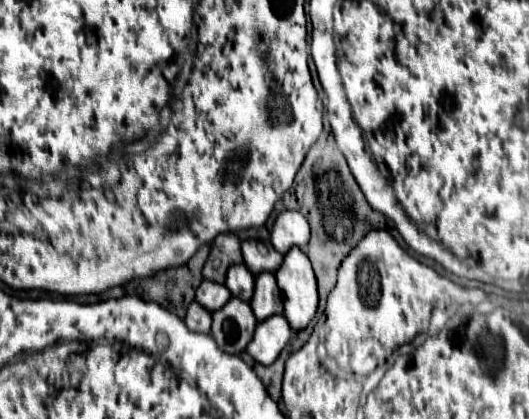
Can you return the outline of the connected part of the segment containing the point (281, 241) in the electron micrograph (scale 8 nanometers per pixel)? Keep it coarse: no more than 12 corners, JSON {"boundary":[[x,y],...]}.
{"boundary":[[282,211],[270,235],[278,253],[306,249],[310,225],[302,213]]}

